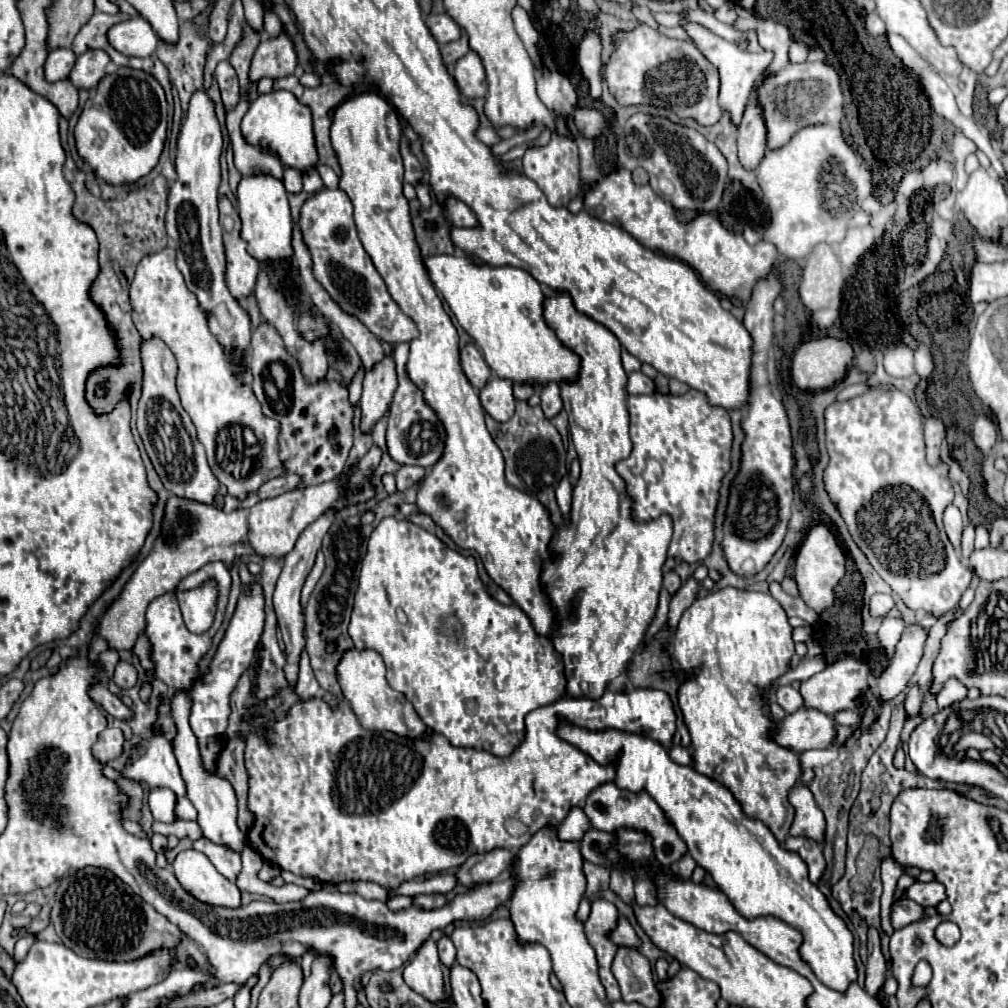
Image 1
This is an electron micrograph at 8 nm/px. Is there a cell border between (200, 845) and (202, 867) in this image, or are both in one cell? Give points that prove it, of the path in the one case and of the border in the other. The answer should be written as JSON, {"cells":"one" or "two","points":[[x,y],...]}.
{"cells":"two","points":[[193,849],[205,854],[208,860],[216,866],[220,874],[236,883]]}

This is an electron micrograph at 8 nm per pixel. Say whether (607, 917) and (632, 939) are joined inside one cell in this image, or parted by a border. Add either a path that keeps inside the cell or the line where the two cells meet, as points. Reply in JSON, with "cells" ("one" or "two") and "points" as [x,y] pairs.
{"cells":"two","points":[[619,947],[615,942],[612,942],[611,935],[612,932],[616,929],[616,926],[618,925],[619,917],[621,917]]}

